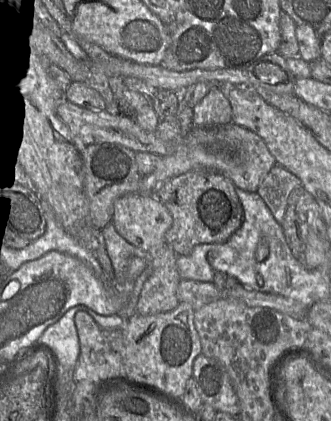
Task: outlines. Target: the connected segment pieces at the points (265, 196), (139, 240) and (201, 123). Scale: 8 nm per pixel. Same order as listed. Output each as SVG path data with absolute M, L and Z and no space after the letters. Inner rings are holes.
M275 165L260 183L257 194L278 224L283 223L289 195L300 185L298 177L279 165Z
M135 192L123 195L114 202L111 223L136 248L137 253L146 254L152 248L160 248L165 244L165 234L172 225L172 216L165 205L153 195Z
M213 87L193 108L195 127L216 127L232 123L231 105L225 90Z

